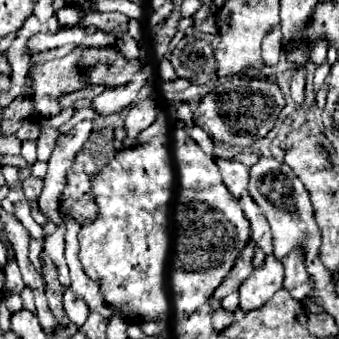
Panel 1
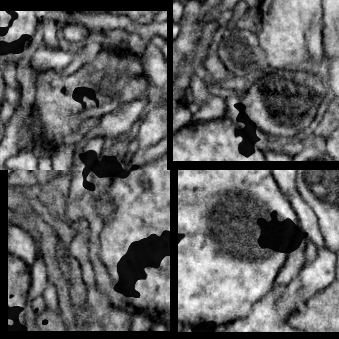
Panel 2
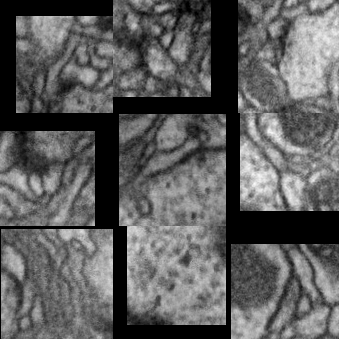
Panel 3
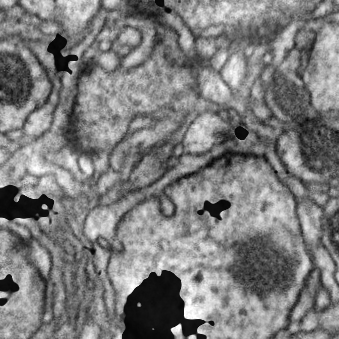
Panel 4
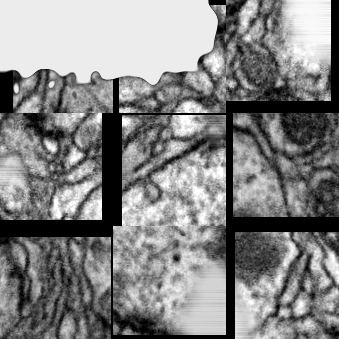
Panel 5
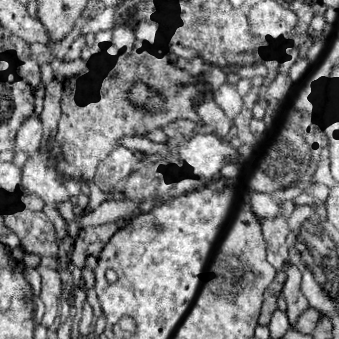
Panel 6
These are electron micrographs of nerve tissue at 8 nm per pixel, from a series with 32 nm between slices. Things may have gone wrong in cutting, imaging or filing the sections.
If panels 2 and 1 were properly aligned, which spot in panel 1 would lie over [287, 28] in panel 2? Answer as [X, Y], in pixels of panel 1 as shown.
[244, 39]

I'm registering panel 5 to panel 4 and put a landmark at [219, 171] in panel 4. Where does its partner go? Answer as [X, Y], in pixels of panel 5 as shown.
[203, 155]

